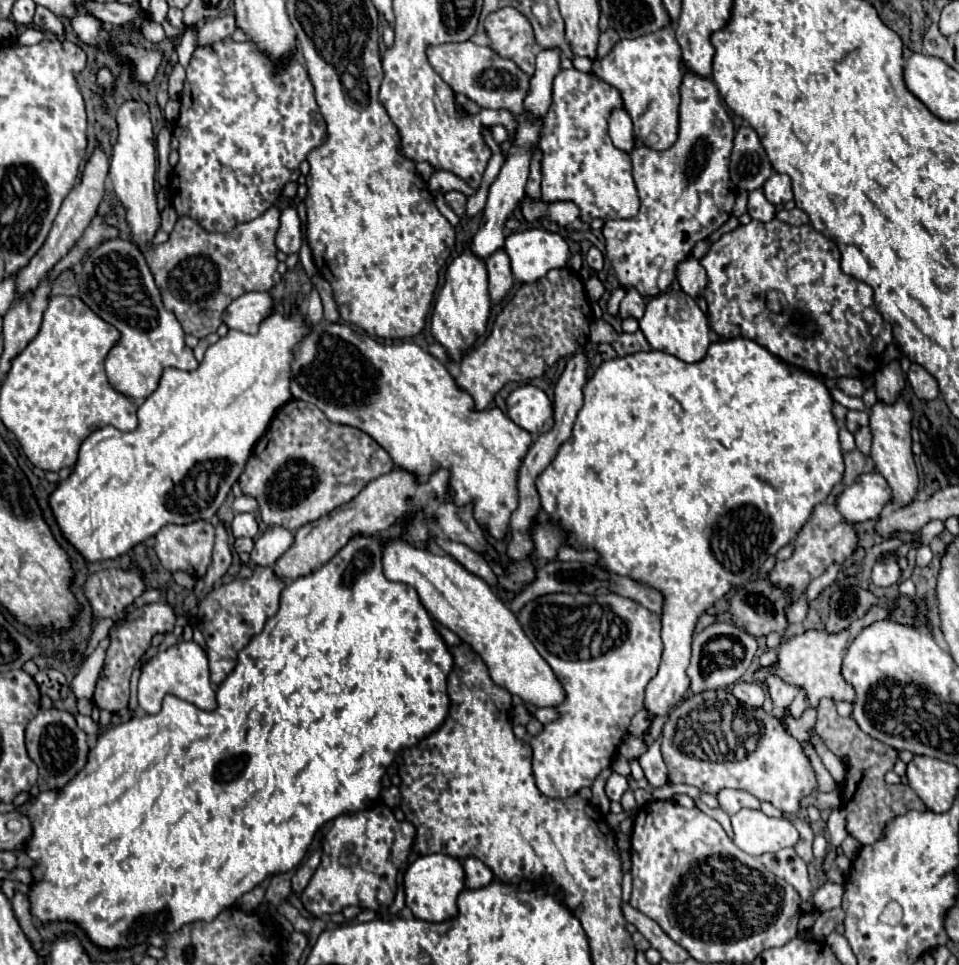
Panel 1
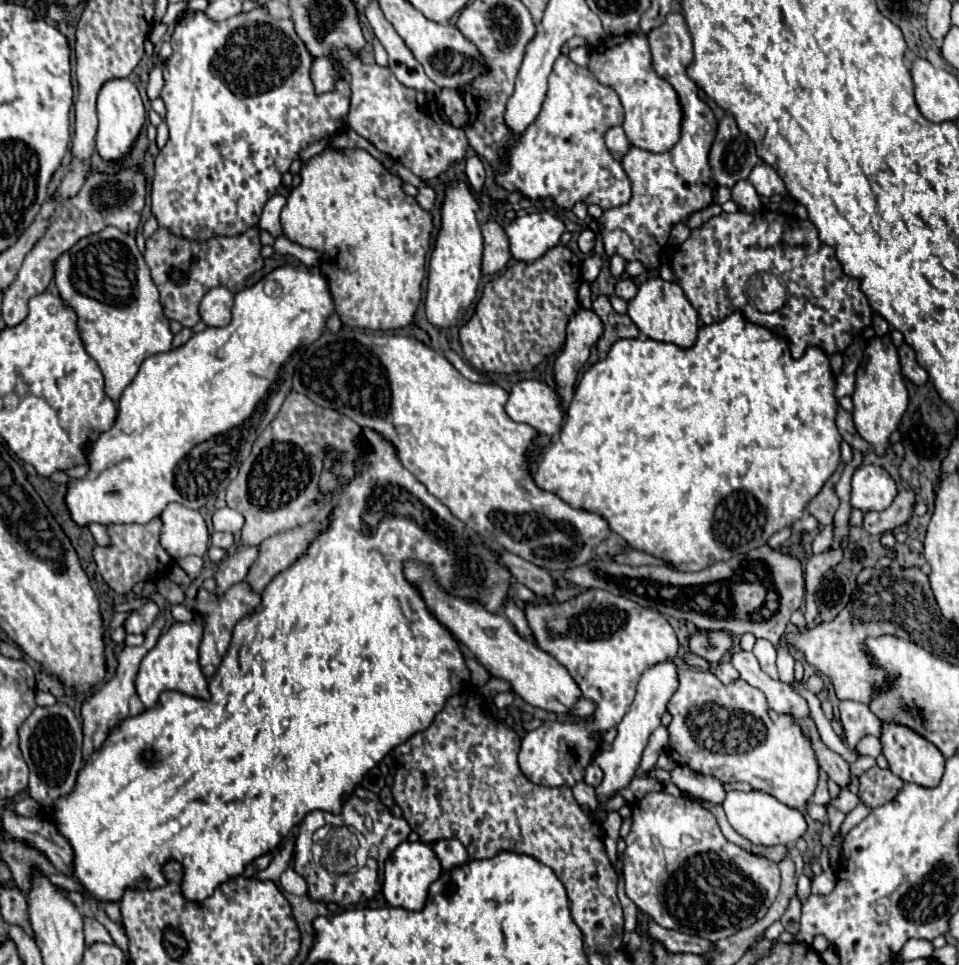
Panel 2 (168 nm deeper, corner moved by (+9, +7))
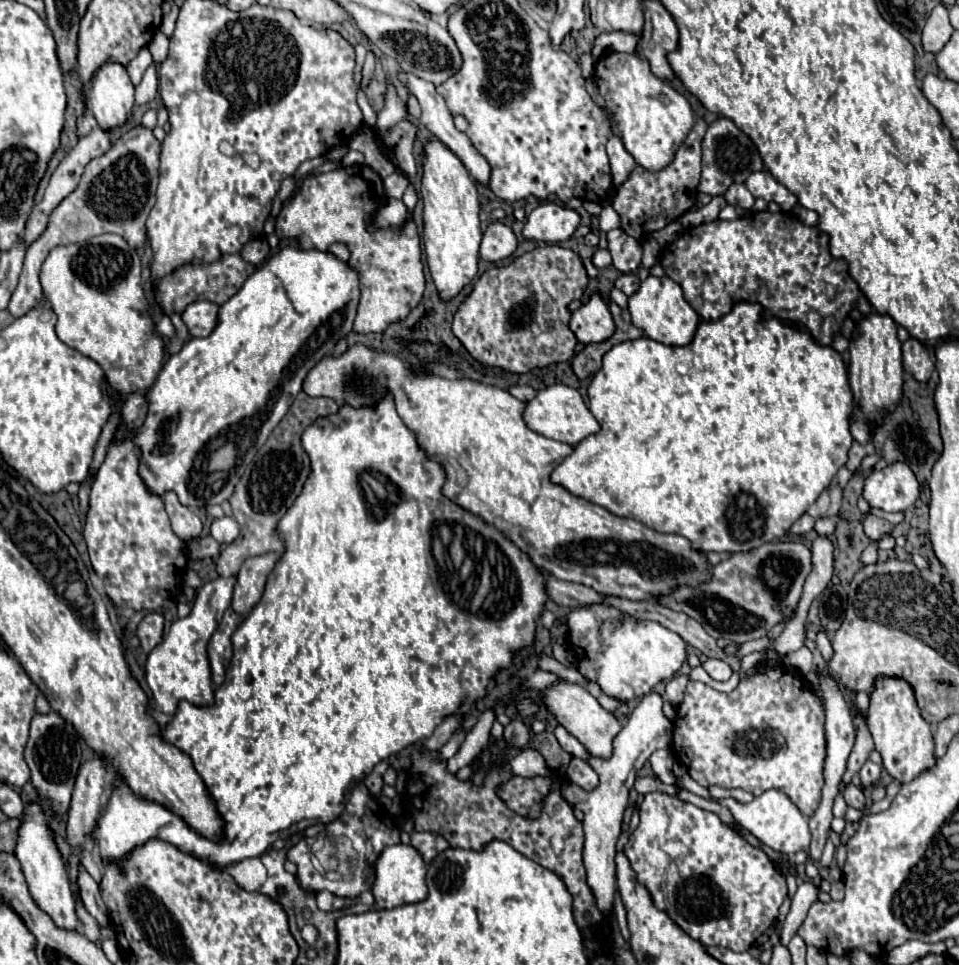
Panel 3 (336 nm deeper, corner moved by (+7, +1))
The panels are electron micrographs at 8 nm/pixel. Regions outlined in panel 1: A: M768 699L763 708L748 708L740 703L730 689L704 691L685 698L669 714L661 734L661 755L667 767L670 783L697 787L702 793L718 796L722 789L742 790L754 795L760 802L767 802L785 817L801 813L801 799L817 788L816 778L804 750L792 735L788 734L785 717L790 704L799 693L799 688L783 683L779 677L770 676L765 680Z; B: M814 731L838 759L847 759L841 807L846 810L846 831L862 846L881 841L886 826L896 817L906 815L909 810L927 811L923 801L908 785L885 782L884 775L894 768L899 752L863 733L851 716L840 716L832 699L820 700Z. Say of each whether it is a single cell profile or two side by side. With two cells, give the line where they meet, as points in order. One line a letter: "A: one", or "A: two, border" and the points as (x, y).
A: two, border (762, 708), (774, 717), (786, 728)
B: one

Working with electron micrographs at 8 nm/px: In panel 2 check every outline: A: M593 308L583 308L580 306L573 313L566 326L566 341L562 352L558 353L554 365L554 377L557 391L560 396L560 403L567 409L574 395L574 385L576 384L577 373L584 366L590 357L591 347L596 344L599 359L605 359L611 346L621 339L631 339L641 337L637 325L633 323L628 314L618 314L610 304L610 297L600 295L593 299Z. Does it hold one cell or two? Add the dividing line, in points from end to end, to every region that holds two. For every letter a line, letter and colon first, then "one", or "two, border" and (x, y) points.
A: two, border (591, 309), (599, 316), (603, 325), (602, 334), (596, 343)

